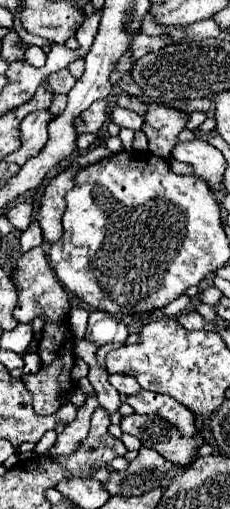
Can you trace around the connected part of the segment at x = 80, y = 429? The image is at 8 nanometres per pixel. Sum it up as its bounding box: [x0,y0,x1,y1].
[47,378,99,457]

